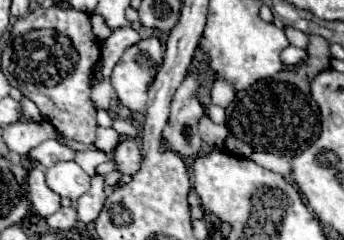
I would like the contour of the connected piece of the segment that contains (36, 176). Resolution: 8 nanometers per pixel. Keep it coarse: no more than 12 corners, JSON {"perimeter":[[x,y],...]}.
{"perimeter":[[42,168],[28,170],[26,184],[36,214],[50,216],[60,196],[46,186]]}

